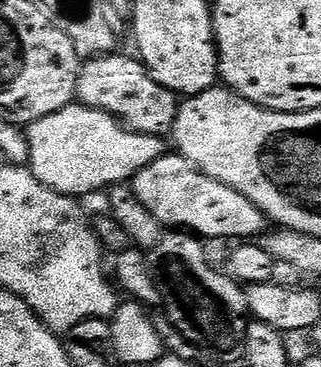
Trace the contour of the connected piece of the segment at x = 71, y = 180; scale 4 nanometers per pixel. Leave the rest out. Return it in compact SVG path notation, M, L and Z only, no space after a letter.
M79 102L70 103L62 110L27 125L26 139L29 148L28 164L34 178L38 178L38 182L53 188L58 194L77 198L92 191L108 190L131 181L133 176L138 175L146 166L150 166L150 162L154 162L166 152L165 141L161 137L133 132L108 112L88 108Z

